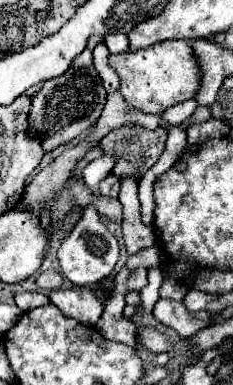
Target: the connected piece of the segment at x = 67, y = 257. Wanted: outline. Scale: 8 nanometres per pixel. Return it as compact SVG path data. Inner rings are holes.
M88 205L84 209L82 219L76 223L72 233L62 241L62 245L58 249L58 261L60 261L60 269L62 269L64 277L78 287L94 285L112 273L112 269L118 261L118 241L106 229L106 225L100 221L100 215L94 205Z

